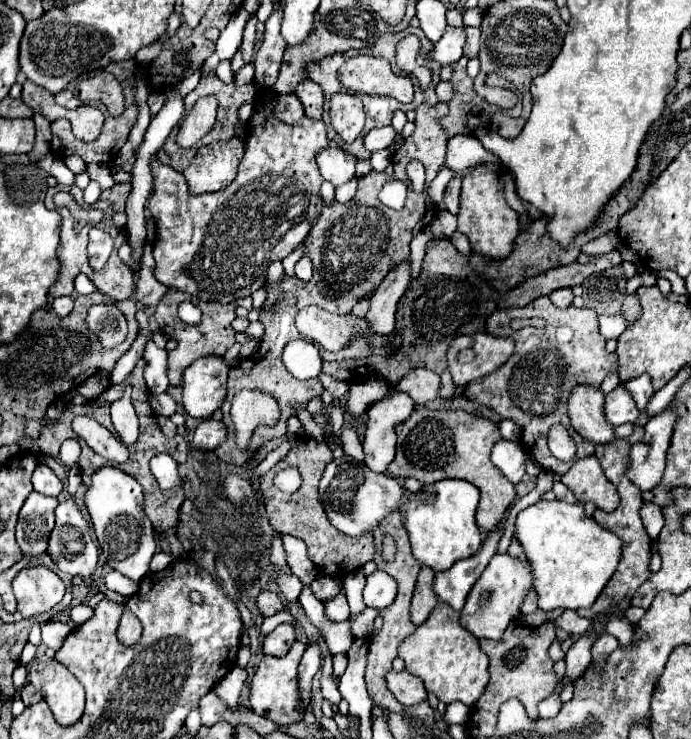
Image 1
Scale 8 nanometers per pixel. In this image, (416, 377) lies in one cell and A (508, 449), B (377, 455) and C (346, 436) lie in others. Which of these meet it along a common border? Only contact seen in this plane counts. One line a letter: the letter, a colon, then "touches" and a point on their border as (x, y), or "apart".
A: apart
B: touches (406, 394)
C: apart

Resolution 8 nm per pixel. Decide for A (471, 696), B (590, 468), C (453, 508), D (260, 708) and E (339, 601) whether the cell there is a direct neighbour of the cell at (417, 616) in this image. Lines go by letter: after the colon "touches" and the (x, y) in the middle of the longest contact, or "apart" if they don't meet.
A: touches (430, 613)
B: apart
C: touches (430, 567)
D: apart
E: apart

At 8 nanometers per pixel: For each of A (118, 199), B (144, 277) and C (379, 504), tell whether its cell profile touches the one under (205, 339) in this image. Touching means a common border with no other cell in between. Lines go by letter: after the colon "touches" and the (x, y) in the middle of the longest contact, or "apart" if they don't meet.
A: apart
B: touches (160, 299)
C: apart

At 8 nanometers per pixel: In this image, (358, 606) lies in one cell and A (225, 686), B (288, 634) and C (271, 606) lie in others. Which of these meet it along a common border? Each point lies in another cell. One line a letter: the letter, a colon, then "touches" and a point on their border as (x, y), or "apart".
A: apart
B: apart
C: apart

